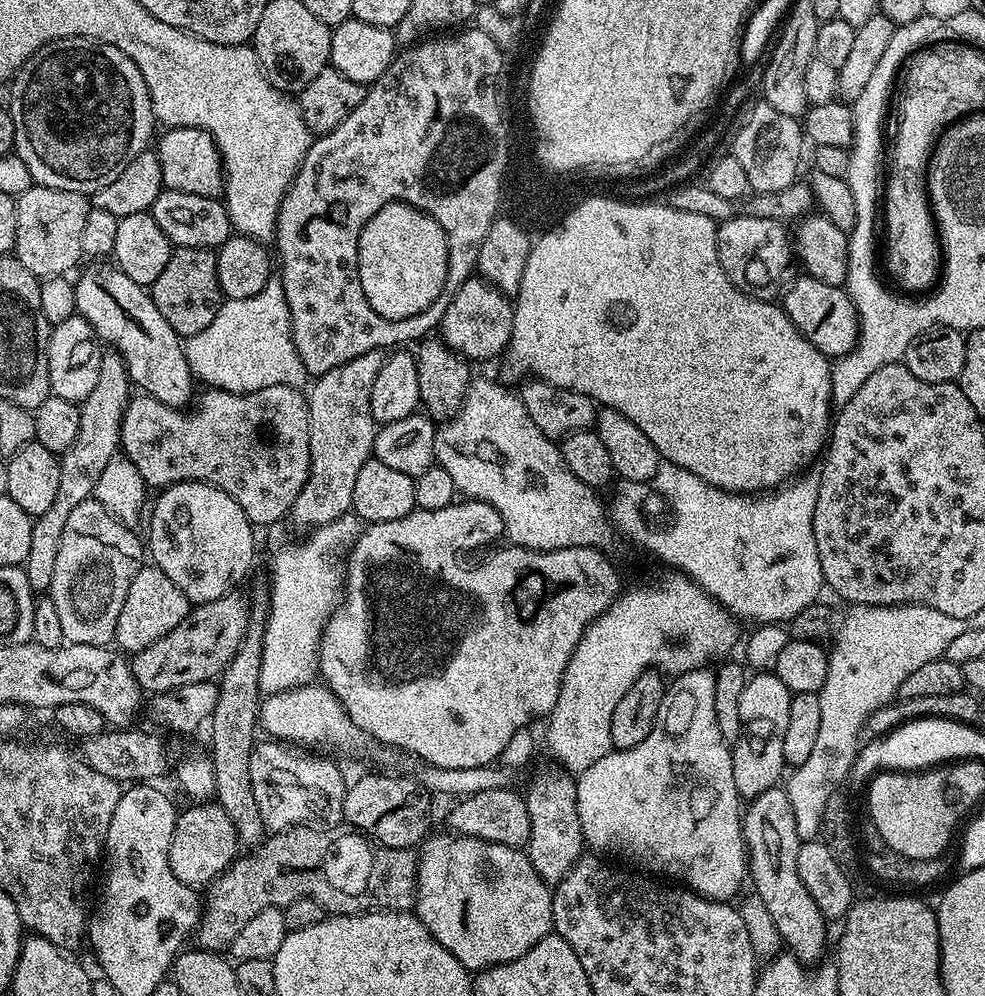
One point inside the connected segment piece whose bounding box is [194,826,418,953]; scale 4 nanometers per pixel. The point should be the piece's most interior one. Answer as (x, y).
(347, 872)

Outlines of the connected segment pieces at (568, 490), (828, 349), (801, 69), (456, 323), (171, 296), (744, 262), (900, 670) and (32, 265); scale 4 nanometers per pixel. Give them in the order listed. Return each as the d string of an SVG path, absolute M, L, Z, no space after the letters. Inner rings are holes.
M473 379L458 414L437 427L434 450L436 464L450 474L461 497L484 500L498 510L504 523L504 535L511 543L536 552L549 552L574 546L595 548L607 542L610 516L605 501L603 504L596 497L599 496L597 489L570 474L557 441L540 432L515 391L507 392L492 380Z
M800 274L800 277L785 290L782 307L790 322L794 322L796 329L823 356L829 358L845 356L859 341L860 319L852 299L841 285L818 282L818 278Z
M793 3L791 9L796 11L796 16L790 12L787 13L766 60L768 65L764 68L764 96L762 96L762 100L763 103L774 106L774 110L779 110L782 114L800 118L810 107L802 78L805 77L806 66L815 57L816 39L821 21L817 20L810 4Z
M473 278L462 285L458 294L454 294L454 302L446 306L438 329L439 339L469 362L503 357L512 337L513 311L513 301L500 289L483 278Z
M173 247L170 262L166 262L162 274L150 286L154 306L162 313L162 318L181 338L202 334L214 314L218 314L222 297L218 286L218 262L215 251L211 248L178 248Z
M743 214L732 216L728 220L721 220L716 226L716 249L718 262L734 285L743 285L743 280L748 276L748 267L760 259L764 268L772 276L780 276L788 267L794 264L794 244L790 239L783 223L770 218L750 218Z
M853 604L847 610L849 612L845 614L844 621L842 621L840 624L840 629L838 629L839 624L838 627L835 629L834 638L836 636L836 641L833 642L832 648L830 644L830 651L828 652L828 669L826 670L826 682L822 682L822 690L818 694L820 697L820 705L822 706L822 726L818 726L818 738L814 741L814 751L811 752L810 758L806 758L806 762L802 762L799 766L793 767L791 769L792 777L790 777L790 772L790 775L787 777L787 780L789 779L788 784L786 780L786 791L788 793L788 797L790 798L790 810L794 810L794 826L798 826L798 834L800 835L801 841L815 840L817 839L817 837L820 836L820 827L822 826L822 814L826 810L826 802L831 796L837 795L839 788L836 787L838 787L839 784L847 778L848 771L851 770L852 763L854 763L856 760L856 747L858 747L860 744L860 736L862 737L862 733L864 732L864 724L868 721L870 714L872 714L874 710L878 710L884 704L891 704L894 697L897 695L897 693L899 693L902 682L906 682L906 678L910 678L910 674L914 674L914 670L919 670L921 666L926 666L926 662L934 662L935 660L941 659L941 657L943 657L944 651L946 650L946 646L950 646L950 642L952 641L952 639L954 639L956 635L958 635L958 626L966 626L966 622L962 618L950 618L950 614L942 614L942 610L934 610L930 606L922 606L921 604L891 604L890 606L874 606L873 604Z
M34 186L15 197L16 246L14 255L38 278L63 276L82 260L82 230L90 200L85 193Z

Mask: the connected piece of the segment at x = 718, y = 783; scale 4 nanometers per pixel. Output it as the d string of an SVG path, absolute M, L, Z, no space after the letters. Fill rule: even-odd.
M711 667L695 668L689 672L681 672L676 680L667 685L664 697L658 706L658 714L654 722L654 730L646 734L643 742L633 748L617 748L598 758L594 766L590 766L585 772L579 773L576 782L578 794L578 822L582 822L582 834L584 843L589 849L597 853L617 852L624 860L633 860L640 869L648 874L661 872L664 876L673 876L681 880L681 885L687 886L691 891L707 900L731 901L732 895L746 884L746 845L744 842L744 830L742 827L742 798L734 786L734 770L732 769L732 749L722 738L722 730L718 730L718 714L714 714L714 690L716 689L716 674Z

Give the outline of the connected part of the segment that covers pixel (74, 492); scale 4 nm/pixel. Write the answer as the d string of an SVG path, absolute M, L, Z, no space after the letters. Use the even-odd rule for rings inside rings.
M115 350L105 351L99 362L98 379L90 394L79 401L78 435L70 442L68 449L59 457L58 491L54 493L54 503L46 514L35 517L30 530L30 554L22 565L33 593L47 593L54 578L54 565L58 559L58 546L62 542L62 530L74 506L93 499L98 477L103 468L121 451L120 431L124 411L132 396L132 383L126 370L125 360Z

